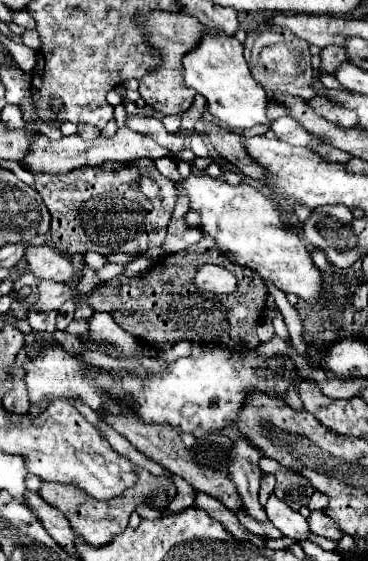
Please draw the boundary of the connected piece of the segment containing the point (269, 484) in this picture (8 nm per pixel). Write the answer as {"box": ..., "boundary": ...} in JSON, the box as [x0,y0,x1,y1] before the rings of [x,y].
{"box":[259,476,275,506],"boundary":[[[263,476],[263,480],[260,482],[260,490],[259,490],[259,501],[262,506],[264,506],[267,502],[267,498],[269,498],[270,493],[273,493],[275,488],[275,476]]]}

